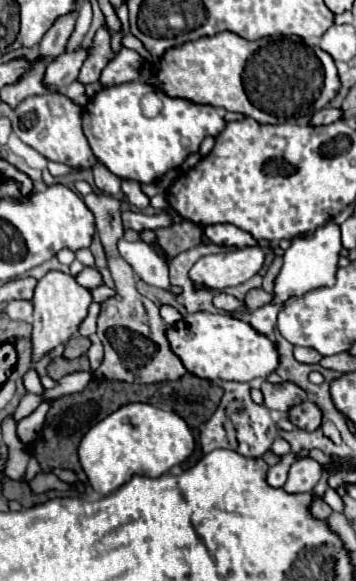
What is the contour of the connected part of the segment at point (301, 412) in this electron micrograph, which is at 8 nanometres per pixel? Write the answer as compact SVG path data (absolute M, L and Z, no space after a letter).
M304 401L290 409L290 421L304 431L314 431L322 423L322 409L312 401Z

